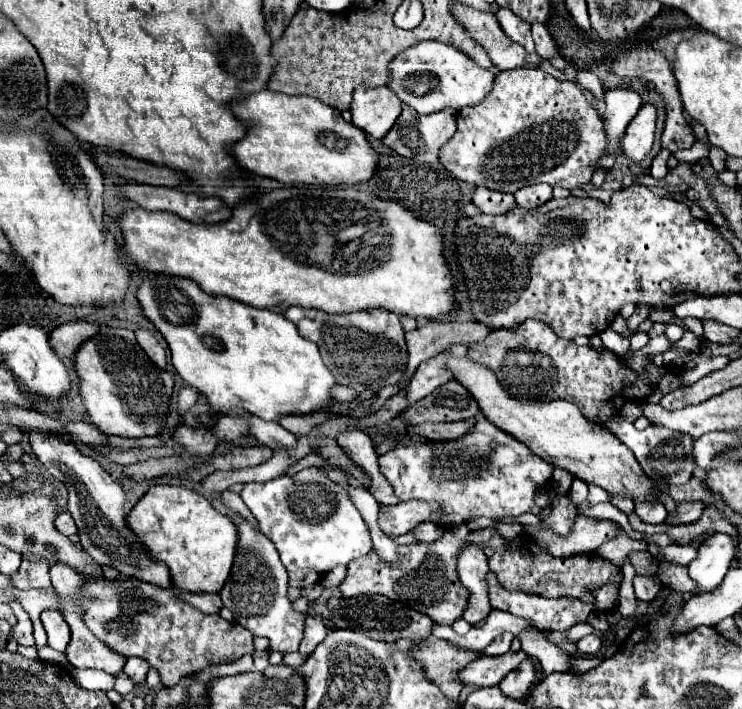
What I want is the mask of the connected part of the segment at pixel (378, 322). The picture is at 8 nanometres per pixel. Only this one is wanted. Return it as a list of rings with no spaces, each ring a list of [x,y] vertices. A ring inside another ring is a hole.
[[[287,308],[283,316],[293,322],[303,336],[311,342],[321,344],[323,362],[329,366],[339,384],[351,386],[357,392],[365,388],[379,390],[387,382],[397,384],[407,366],[407,344],[403,338],[403,328],[399,316],[385,308],[369,308],[347,314],[327,314],[321,310]],[[305,320],[305,326],[301,322]]]

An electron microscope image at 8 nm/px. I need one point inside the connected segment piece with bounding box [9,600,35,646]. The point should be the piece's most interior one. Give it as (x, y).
(22, 632)

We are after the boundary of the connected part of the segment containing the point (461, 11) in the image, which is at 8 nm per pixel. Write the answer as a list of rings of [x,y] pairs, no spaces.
[[[455,4],[453,14],[461,20],[461,24],[469,30],[471,38],[485,46],[489,58],[493,60],[497,70],[513,70],[513,68],[545,68],[545,60],[539,54],[529,54],[521,44],[507,38],[501,30],[499,22],[491,14],[479,14],[473,8]]]

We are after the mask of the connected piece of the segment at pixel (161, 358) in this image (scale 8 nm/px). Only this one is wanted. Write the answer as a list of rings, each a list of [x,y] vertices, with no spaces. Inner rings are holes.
[[[137,328],[135,330],[135,338],[139,342],[139,346],[145,350],[145,354],[159,366],[159,368],[165,368],[165,348],[159,344],[159,340],[145,328]]]

